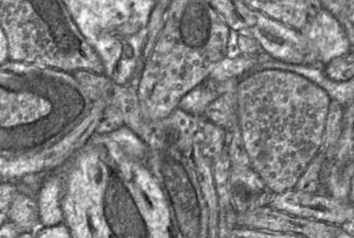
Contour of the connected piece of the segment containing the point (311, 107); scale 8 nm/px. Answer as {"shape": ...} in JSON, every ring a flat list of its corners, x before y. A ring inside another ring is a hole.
{"shape":[[265,69,253,71,237,84,237,116,245,151,252,169,259,175,267,191,281,193,293,189,308,164,319,152,331,98,320,86,294,72]]}

